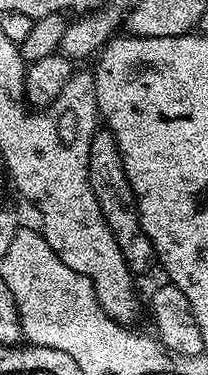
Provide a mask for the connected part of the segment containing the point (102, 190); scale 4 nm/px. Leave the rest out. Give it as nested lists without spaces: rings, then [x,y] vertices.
[[[98,128],[96,135],[91,139],[89,182],[91,191],[95,191],[99,211],[103,211],[103,219],[107,219],[107,227],[111,227],[111,235],[115,235],[115,239],[119,243],[119,251],[123,251],[123,259],[127,259],[130,273],[140,275],[140,273],[147,272],[149,268],[154,268],[153,244],[151,239],[147,239],[141,226],[137,200],[131,191],[127,171],[123,167],[123,155],[119,151],[119,143],[115,143],[115,135],[110,129]]]

